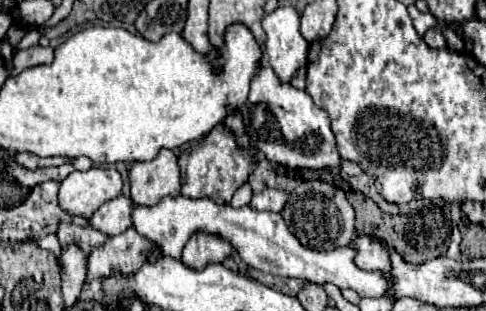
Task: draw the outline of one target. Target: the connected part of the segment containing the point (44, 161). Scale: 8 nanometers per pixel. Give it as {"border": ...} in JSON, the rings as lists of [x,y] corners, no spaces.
{"border":[[[18,152],[16,154],[16,162],[28,170],[36,170],[36,168],[48,168],[48,166],[60,166],[70,162],[70,158],[40,158],[32,152]]]}

